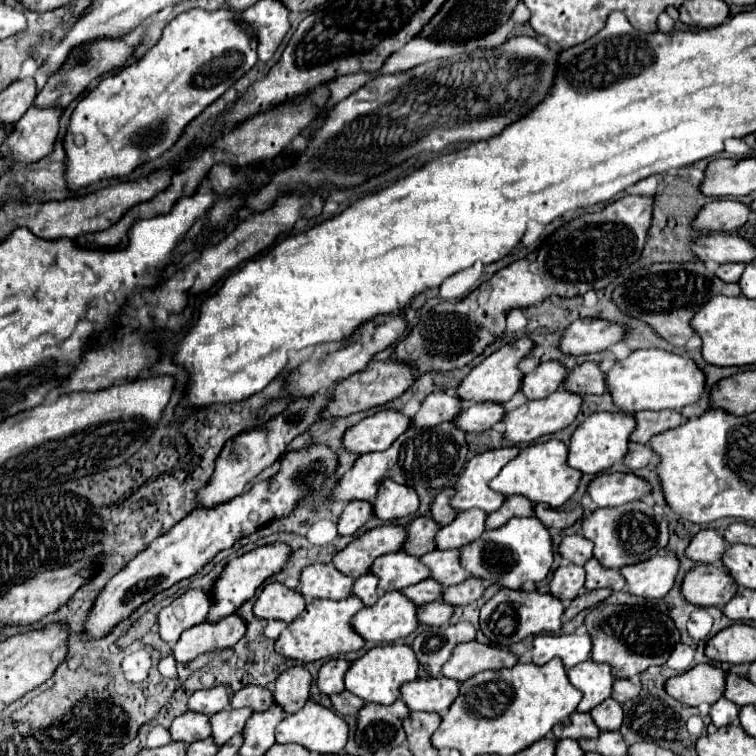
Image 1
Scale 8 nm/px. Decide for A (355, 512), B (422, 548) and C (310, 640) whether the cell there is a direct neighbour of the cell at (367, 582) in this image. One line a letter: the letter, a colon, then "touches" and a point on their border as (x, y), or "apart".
A: apart
B: apart
C: touches (360, 599)

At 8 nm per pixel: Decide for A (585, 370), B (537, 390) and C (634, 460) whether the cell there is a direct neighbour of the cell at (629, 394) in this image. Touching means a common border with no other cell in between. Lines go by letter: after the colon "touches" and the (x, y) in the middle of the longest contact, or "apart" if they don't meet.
A: touches (606, 381)
B: apart
C: apart

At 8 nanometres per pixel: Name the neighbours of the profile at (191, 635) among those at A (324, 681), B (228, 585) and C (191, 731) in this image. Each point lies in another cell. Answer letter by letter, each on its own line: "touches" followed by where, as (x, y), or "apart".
A: apart
B: touches (220, 617)
C: apart

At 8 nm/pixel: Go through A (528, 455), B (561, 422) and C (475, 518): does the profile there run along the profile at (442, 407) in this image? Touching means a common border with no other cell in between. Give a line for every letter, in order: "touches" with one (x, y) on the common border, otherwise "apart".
A: apart
B: apart
C: apart

